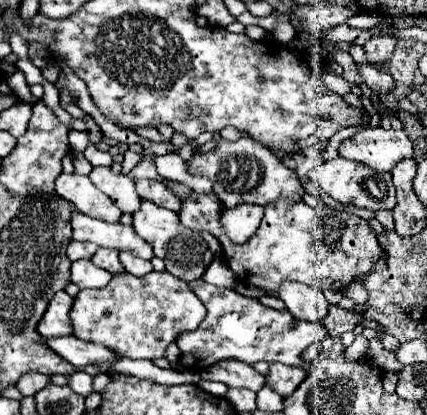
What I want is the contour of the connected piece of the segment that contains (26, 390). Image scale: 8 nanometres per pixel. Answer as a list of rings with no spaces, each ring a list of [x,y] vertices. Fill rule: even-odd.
[[[28,373],[28,375],[18,379],[16,387],[18,387],[18,391],[24,397],[28,397],[28,395],[34,395],[38,389],[46,387],[48,383],[50,383],[50,377],[46,377],[46,375],[42,375],[42,373]]]

